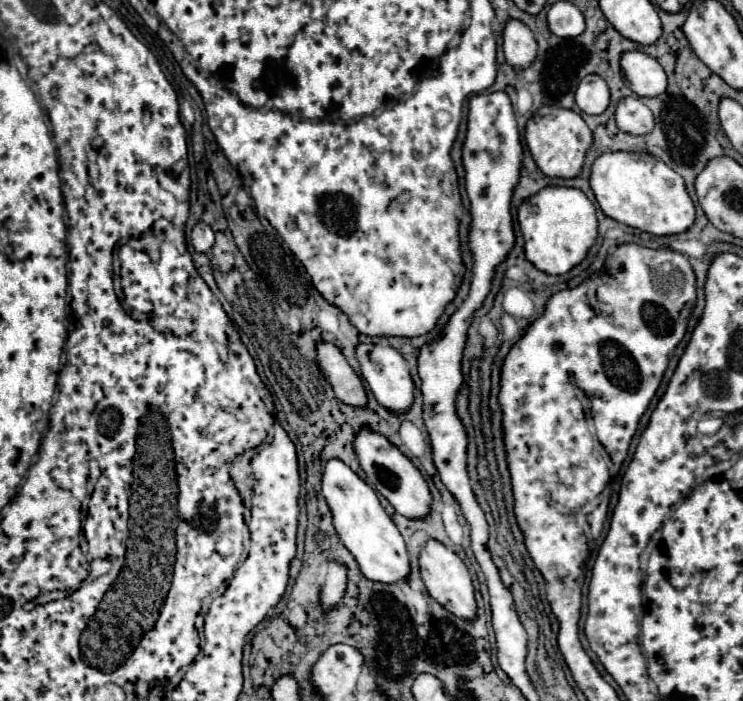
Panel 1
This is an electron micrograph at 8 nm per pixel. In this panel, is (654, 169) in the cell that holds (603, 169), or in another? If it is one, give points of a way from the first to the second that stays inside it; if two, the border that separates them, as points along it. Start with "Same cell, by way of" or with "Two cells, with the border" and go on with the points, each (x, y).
Same cell, by way of (604, 164), (653, 179)

